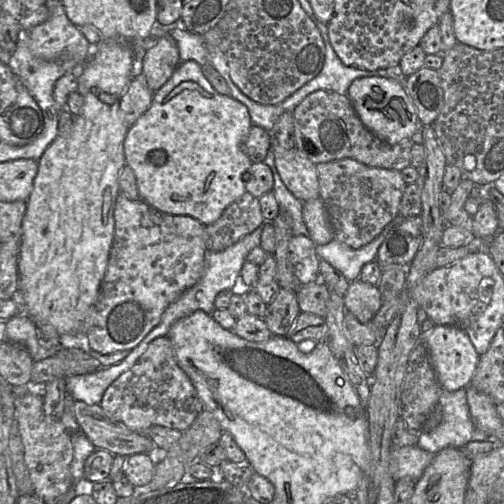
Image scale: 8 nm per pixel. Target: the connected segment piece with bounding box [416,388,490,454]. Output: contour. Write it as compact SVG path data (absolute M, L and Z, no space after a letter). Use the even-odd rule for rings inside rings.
M441 388L437 407L441 410L442 419L440 424L432 430L421 430L417 436L416 445L433 454L444 448L461 449L471 441L488 441L490 437L483 431L477 429L471 421L469 407L467 404L466 388L448 391Z

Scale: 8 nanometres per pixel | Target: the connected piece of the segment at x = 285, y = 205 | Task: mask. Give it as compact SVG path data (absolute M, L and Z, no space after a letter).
M272 146L263 161L271 170L274 180L273 193L282 211L286 211L292 218L292 233L294 236L308 236L308 229L303 219L303 202L297 199L284 185L275 166L275 155Z

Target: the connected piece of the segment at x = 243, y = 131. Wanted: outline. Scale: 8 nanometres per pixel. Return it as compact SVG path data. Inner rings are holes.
M193 60L180 62L169 80L154 94L150 108L129 128L124 140L126 164L134 172L140 199L162 213L190 216L205 226L214 223L229 205L246 193L245 174L252 162L246 154L244 146L252 125L247 107L231 96L218 93L207 80L202 67L197 62Z

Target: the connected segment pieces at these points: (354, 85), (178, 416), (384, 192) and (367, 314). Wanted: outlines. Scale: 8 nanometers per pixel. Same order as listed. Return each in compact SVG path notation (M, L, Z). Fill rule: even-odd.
M379 76L357 78L349 86L347 96L364 126L389 145L410 139L417 128L423 126L404 85L394 79Z
M167 336L149 344L135 364L106 389L100 405L112 420L140 434L146 434L154 425L183 432L204 410L193 383L177 364L173 344Z
M352 158L316 164L320 198L334 229L334 239L358 249L370 243L399 213L406 187L400 171L370 167Z
M361 280L352 281L344 295L344 307L361 323L372 320L383 303L377 285Z

